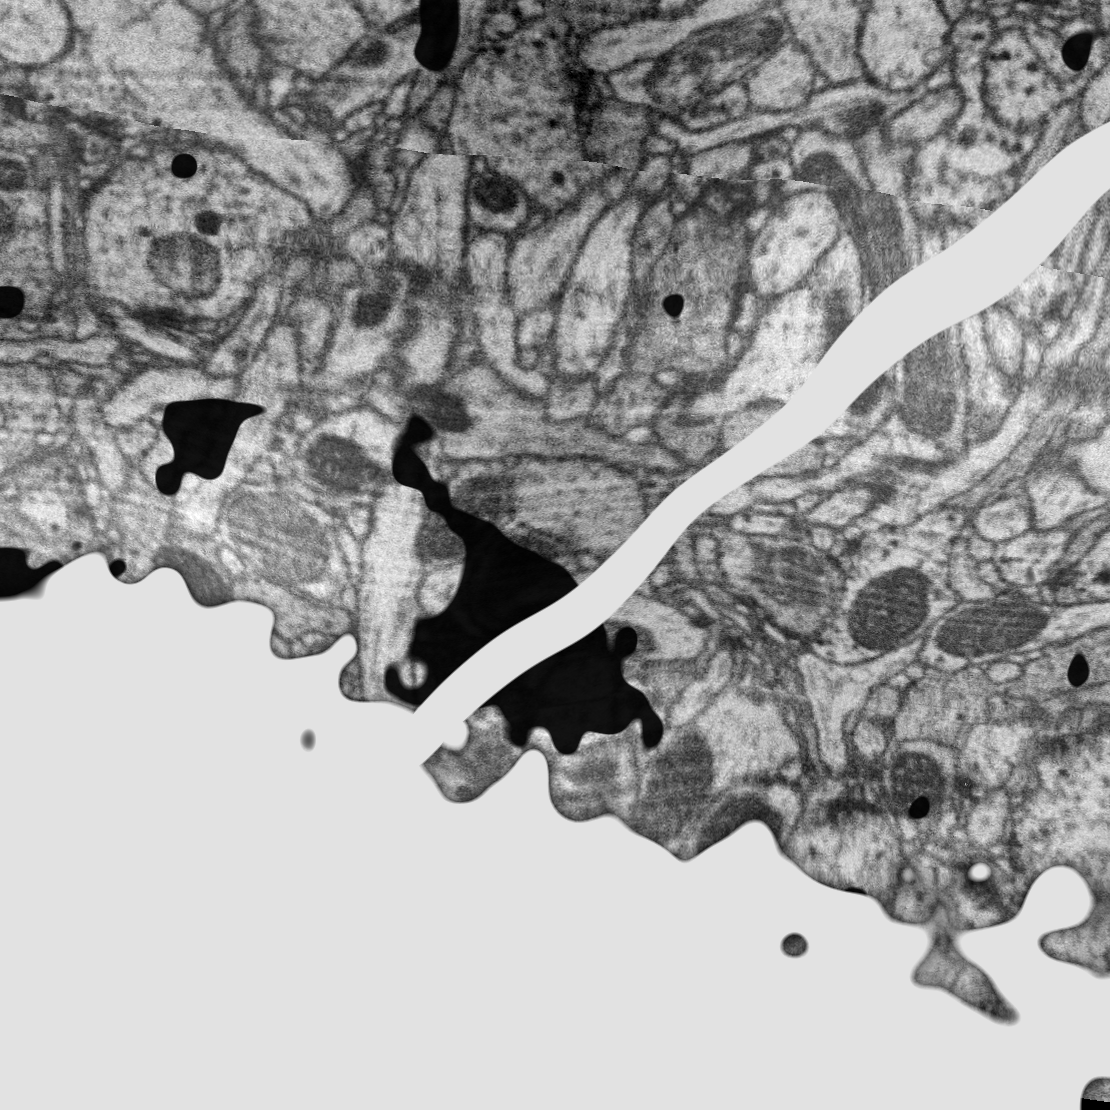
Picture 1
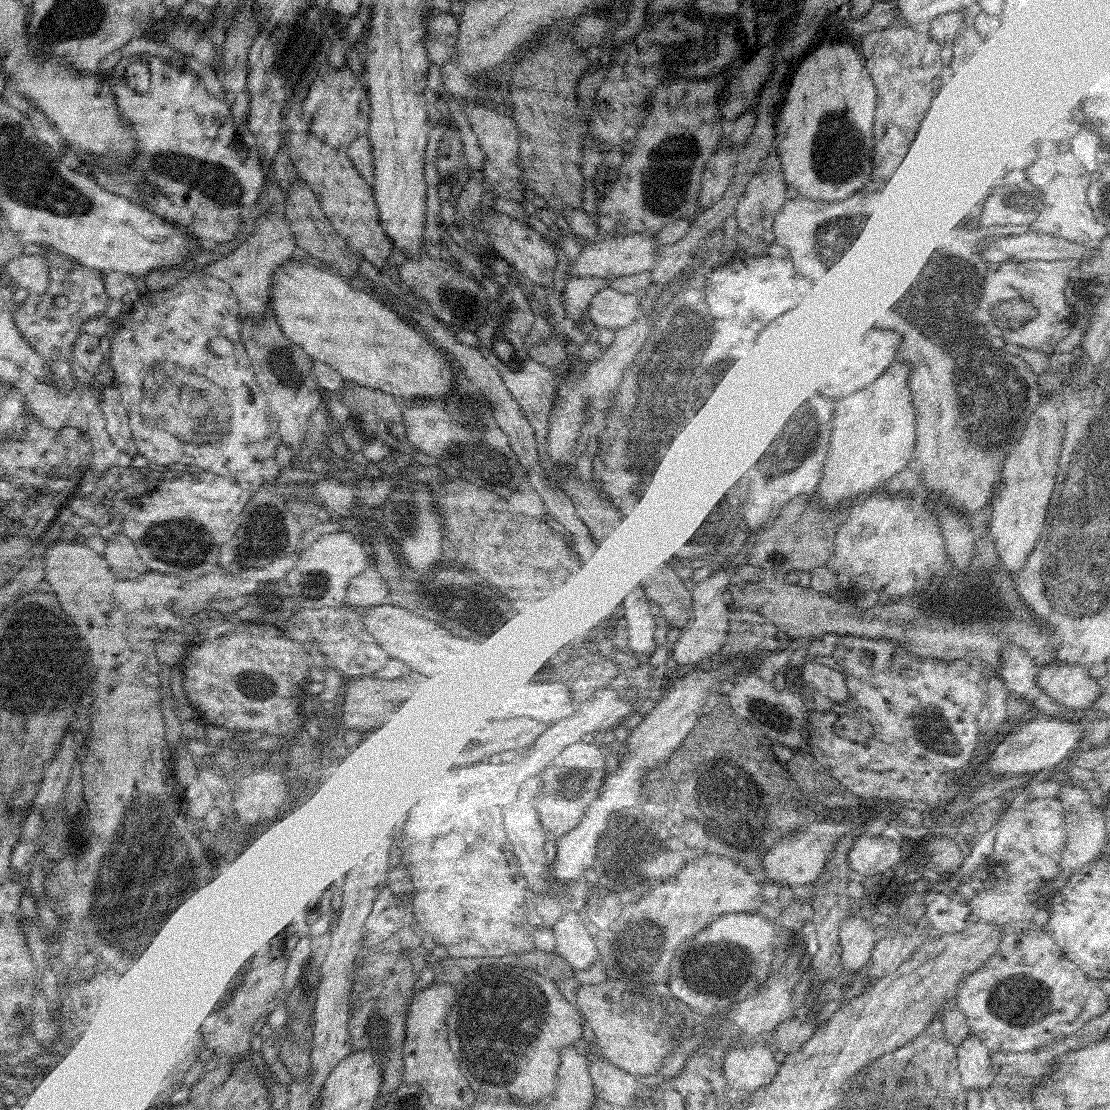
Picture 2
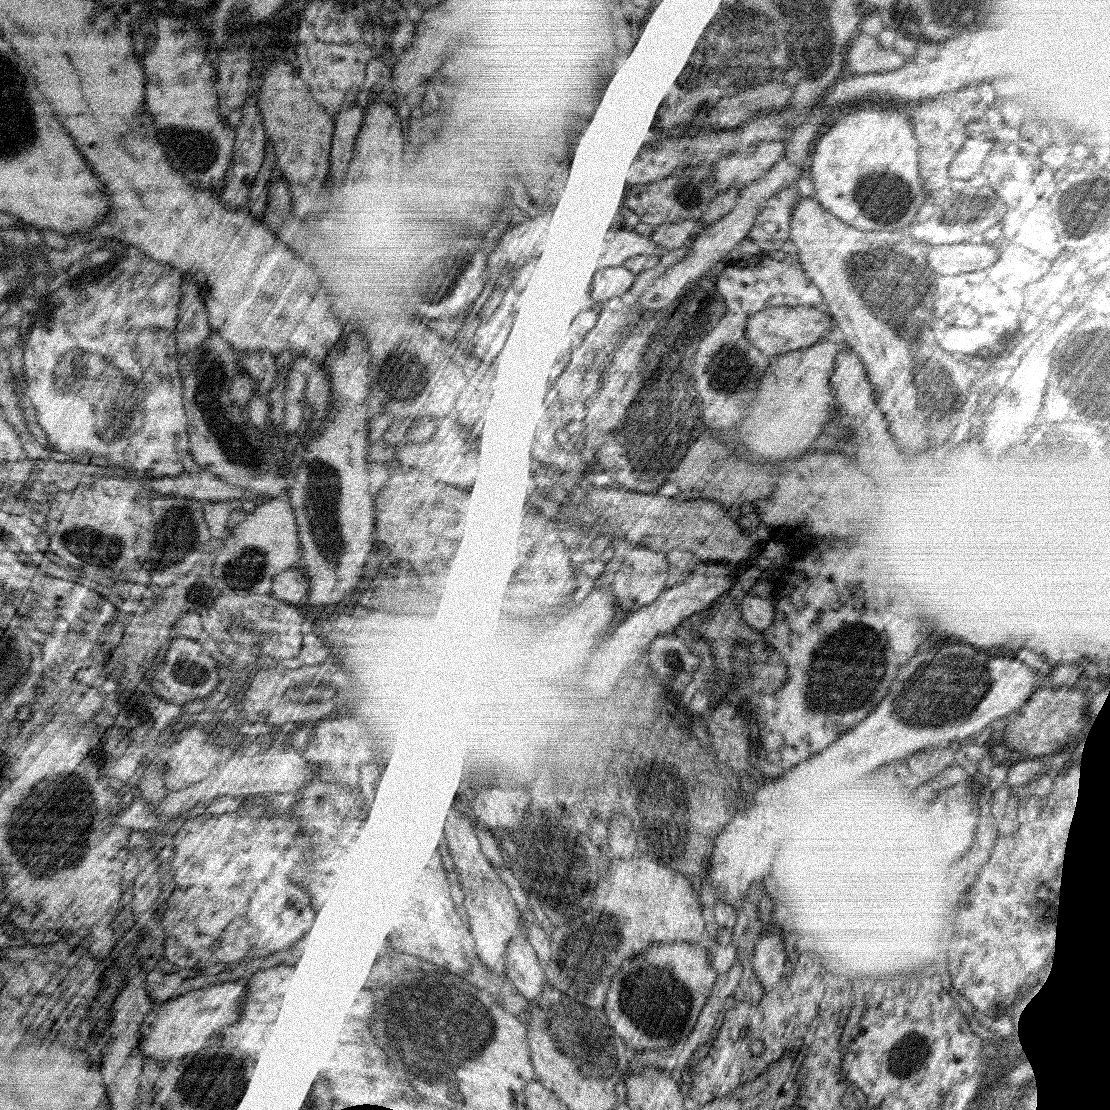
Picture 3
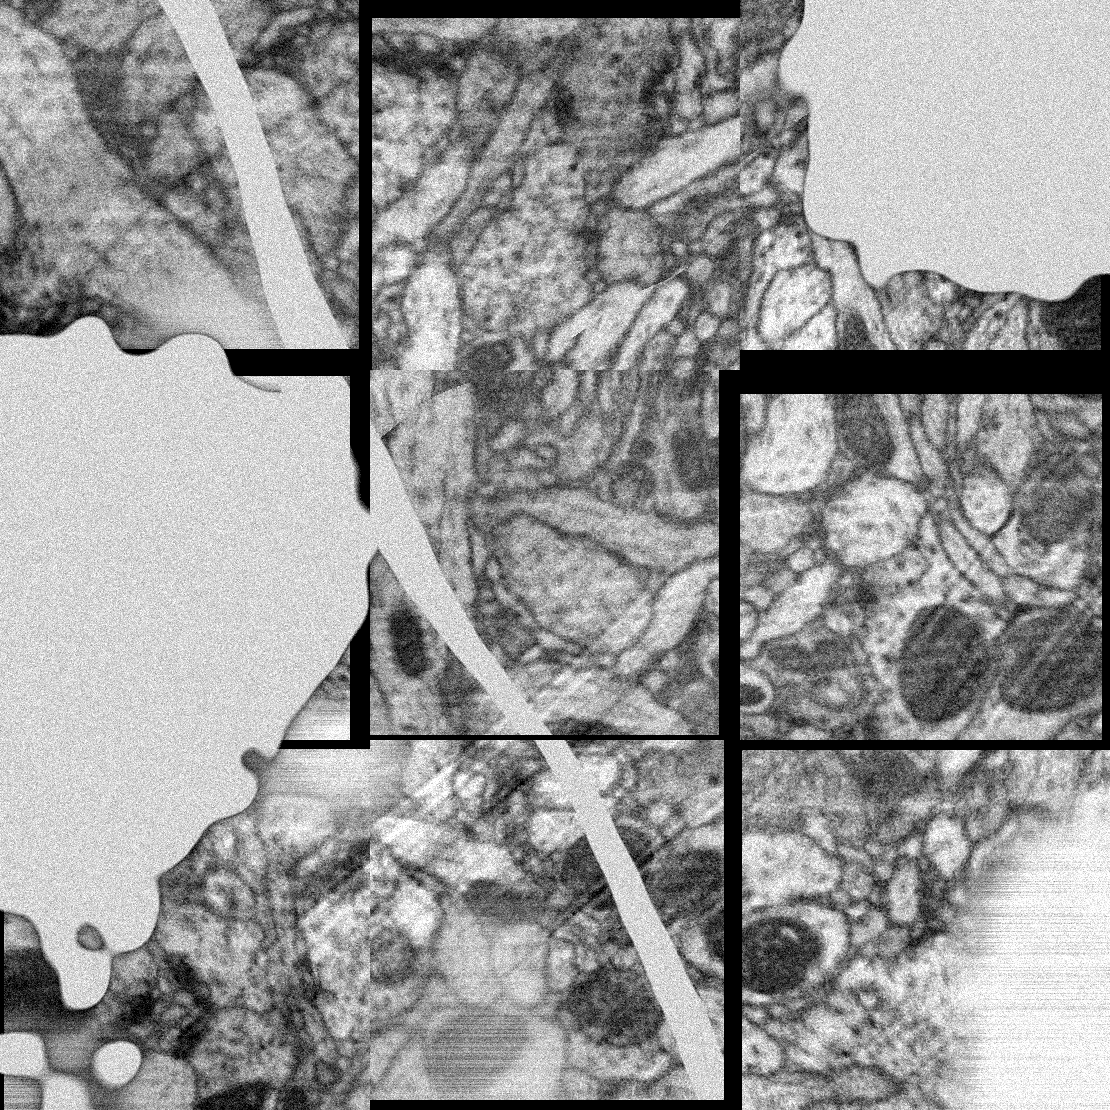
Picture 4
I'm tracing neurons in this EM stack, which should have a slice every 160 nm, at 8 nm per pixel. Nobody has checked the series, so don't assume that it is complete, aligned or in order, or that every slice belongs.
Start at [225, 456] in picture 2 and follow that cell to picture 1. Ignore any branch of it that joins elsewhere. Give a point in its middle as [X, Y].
[182, 233]

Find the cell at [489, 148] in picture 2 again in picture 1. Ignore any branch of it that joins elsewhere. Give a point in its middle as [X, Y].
[518, 117]

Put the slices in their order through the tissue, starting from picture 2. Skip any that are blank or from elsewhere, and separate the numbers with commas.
2, 3, 4, 1

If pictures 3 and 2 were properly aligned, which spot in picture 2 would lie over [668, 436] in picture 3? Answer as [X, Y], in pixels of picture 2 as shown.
[726, 516]

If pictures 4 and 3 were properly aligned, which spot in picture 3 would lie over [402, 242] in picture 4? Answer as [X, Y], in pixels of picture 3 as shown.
[349, 161]

